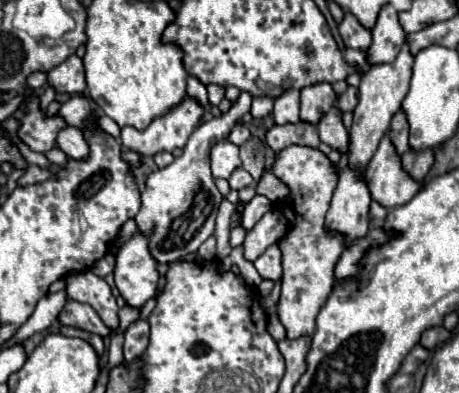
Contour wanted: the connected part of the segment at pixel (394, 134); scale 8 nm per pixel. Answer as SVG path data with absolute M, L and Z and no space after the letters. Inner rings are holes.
M398 111L392 117L388 137L390 137L392 145L396 147L398 155L404 155L408 151L408 121L404 119L404 111Z

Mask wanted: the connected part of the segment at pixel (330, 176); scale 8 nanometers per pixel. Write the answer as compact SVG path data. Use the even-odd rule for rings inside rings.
M286 147L276 157L272 173L290 187L290 197L278 203L290 221L290 231L280 241L280 249L284 255L284 279L278 315L282 325L286 327L288 339L310 337L316 329L316 315L320 307L324 307L324 299L328 299L328 295L332 293L334 267L344 251L342 235L324 231L324 215L330 207L338 175L328 157L310 147Z

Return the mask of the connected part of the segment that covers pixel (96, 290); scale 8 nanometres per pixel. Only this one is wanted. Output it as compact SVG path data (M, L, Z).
M92 271L72 273L66 277L66 283L68 283L66 287L68 299L92 305L100 315L100 319L104 321L104 325L110 329L110 335L114 335L114 331L120 325L120 319L118 319L118 305L116 299L112 297L108 283L102 277L94 275Z

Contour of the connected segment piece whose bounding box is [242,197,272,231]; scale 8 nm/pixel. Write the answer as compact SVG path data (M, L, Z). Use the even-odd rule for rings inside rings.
M254 197L252 201L246 203L246 209L244 209L244 217L242 217L242 227L246 231L250 231L256 221L272 207L272 201L268 197Z

